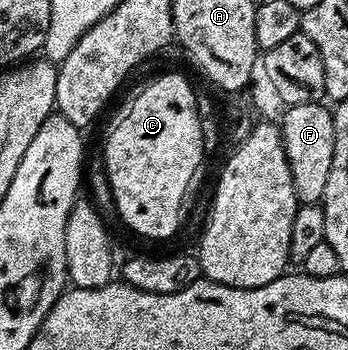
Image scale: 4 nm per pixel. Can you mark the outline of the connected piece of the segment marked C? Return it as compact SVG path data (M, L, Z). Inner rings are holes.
M168 72L165 76L160 76L157 80L152 80L136 96L136 101L128 108L128 113L117 122L112 128L112 133L108 136L108 141L104 144L104 169L103 175L108 181L110 200L116 203L116 212L124 219L124 224L132 232L137 232L140 236L145 236L148 240L168 240L180 228L180 207L184 204L184 195L188 192L188 187L192 184L192 179L196 176L196 171L200 168L200 163L206 159L204 143L202 142L202 126L198 118L198 106L196 105L197 89L192 89L192 84L184 76L179 76L176 72Z

